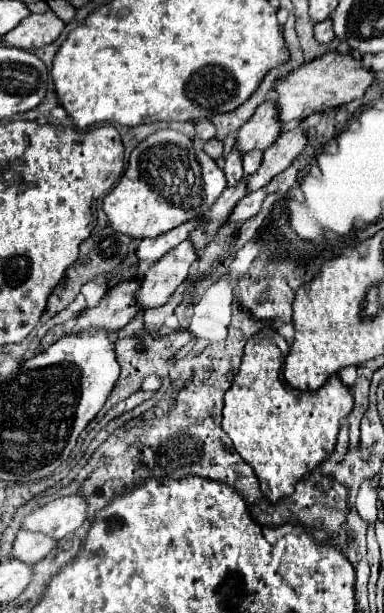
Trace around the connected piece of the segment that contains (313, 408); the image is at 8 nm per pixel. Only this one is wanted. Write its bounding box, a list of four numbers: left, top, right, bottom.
[223,328,353,504]

